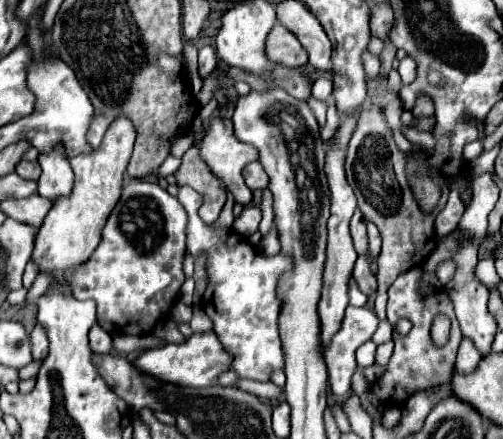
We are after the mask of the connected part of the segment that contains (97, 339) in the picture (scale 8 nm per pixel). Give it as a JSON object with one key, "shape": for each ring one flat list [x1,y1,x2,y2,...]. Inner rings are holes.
{"shape":[[94,325,90,329,90,347,94,353,116,353,118,357,126,357,124,351,116,351,112,345,112,335,104,331,100,325]]}

